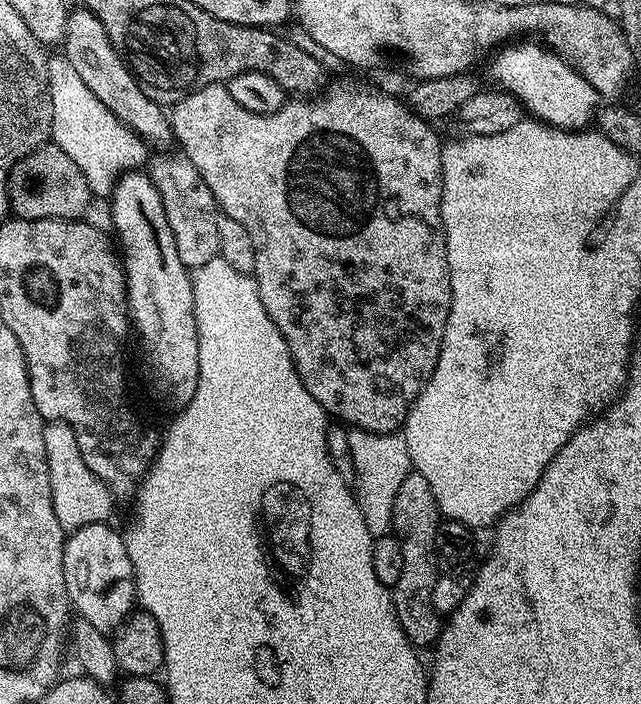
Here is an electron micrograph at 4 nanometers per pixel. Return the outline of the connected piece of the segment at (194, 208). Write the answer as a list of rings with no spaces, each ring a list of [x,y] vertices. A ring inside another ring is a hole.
[[[183,154],[175,155],[153,155],[147,161],[146,171],[162,198],[162,206],[166,210],[166,222],[170,222],[170,234],[174,234],[174,246],[178,246],[178,256],[188,269],[195,270],[219,257],[218,209],[214,194],[210,194],[210,186],[206,186],[194,162],[190,162]]]

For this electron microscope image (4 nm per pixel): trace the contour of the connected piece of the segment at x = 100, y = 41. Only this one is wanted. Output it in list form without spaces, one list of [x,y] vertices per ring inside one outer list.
[[[77,6],[69,11],[64,29],[62,54],[70,62],[70,66],[74,66],[82,82],[86,82],[94,98],[98,98],[98,102],[102,102],[106,110],[113,112],[123,124],[143,137],[145,144],[155,146],[155,144],[169,143],[171,145],[174,137],[169,113],[144,93],[144,87],[136,81],[120,51],[110,42],[106,34],[106,26],[102,26],[102,22],[98,22],[98,18],[88,8]]]

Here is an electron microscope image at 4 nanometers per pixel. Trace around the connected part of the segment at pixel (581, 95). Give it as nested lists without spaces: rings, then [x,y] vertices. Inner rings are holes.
[[[535,39],[509,42],[491,57],[495,87],[516,97],[529,117],[543,120],[553,128],[587,129],[598,112],[598,97],[594,86],[590,86],[584,75],[577,72],[564,57],[543,43],[535,44],[532,40]]]

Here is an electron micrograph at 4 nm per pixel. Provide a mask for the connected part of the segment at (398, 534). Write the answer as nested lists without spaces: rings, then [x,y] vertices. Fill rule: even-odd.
[[[416,471],[408,473],[398,490],[398,498],[394,498],[394,518],[392,519],[392,532],[402,546],[402,578],[398,578],[396,587],[391,589],[392,601],[396,603],[396,617],[402,630],[417,649],[431,649],[440,638],[442,629],[442,616],[432,607],[432,595],[438,575],[438,561],[436,558],[436,536],[440,532],[442,517],[440,507],[434,498],[434,490],[430,490],[430,482],[422,478]]]

